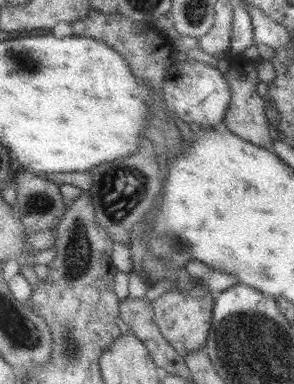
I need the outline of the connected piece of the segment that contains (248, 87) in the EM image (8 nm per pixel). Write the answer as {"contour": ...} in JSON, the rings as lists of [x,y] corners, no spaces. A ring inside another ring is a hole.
{"contour":[[[242,54],[229,56],[229,67],[223,73],[231,92],[231,99],[226,109],[223,122],[227,129],[242,140],[251,142],[256,146],[266,146],[271,142],[269,135],[270,126],[265,117],[265,107],[262,97],[257,93],[256,85],[259,83],[256,77],[256,60],[247,59]]]}

